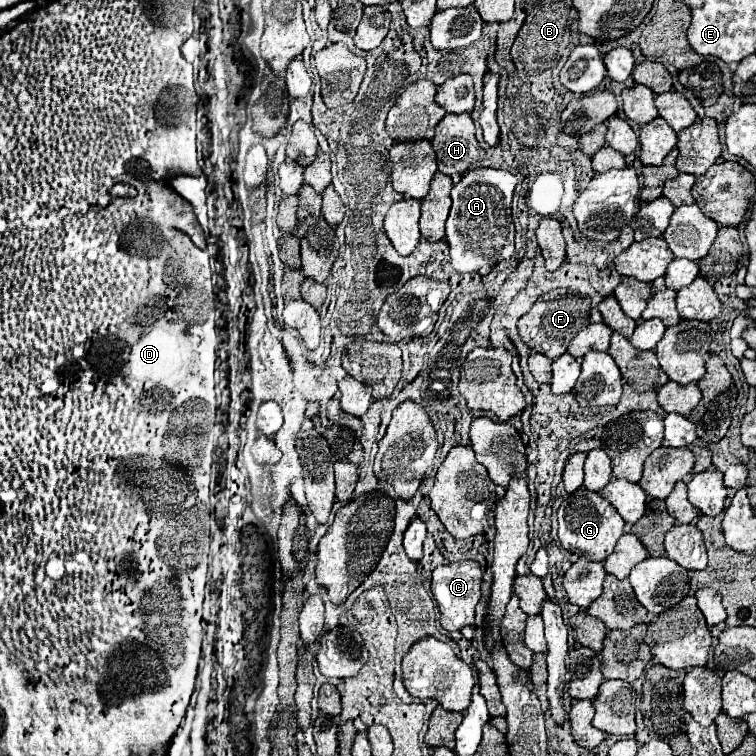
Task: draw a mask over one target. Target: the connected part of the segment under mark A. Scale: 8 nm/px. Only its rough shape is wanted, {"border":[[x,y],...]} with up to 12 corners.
{"border":[[474,168],[446,220],[456,272],[514,256],[516,176]]}

